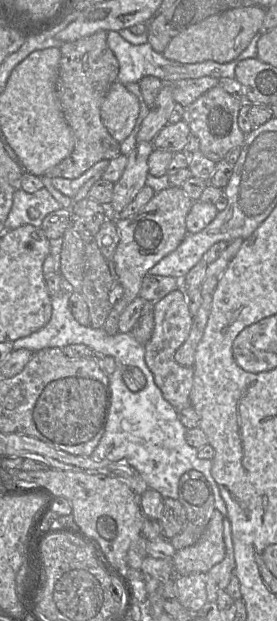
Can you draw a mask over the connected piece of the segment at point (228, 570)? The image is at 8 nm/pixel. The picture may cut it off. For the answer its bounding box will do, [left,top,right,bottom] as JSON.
[206,517,235,602]

